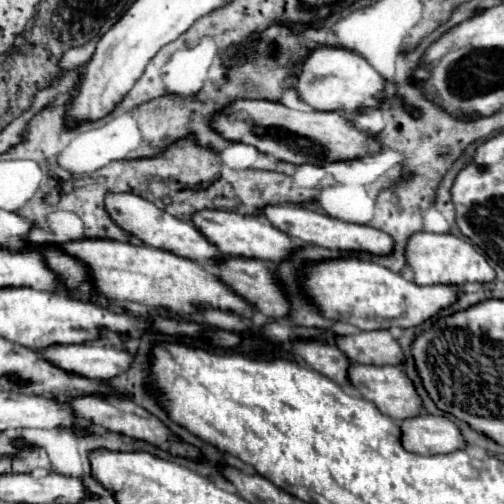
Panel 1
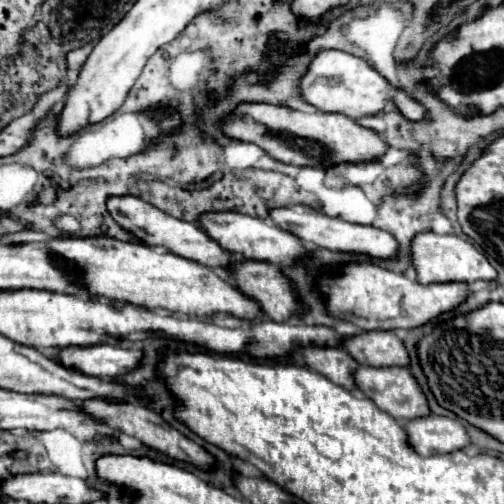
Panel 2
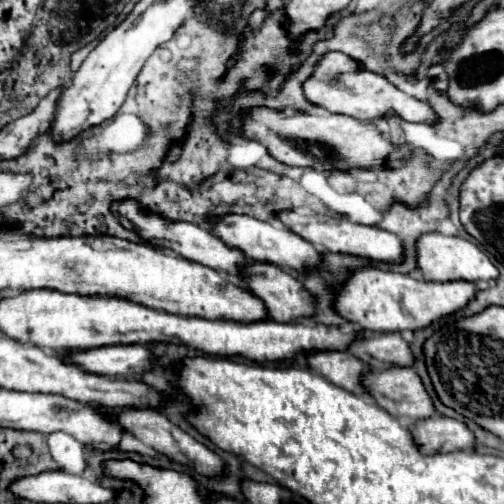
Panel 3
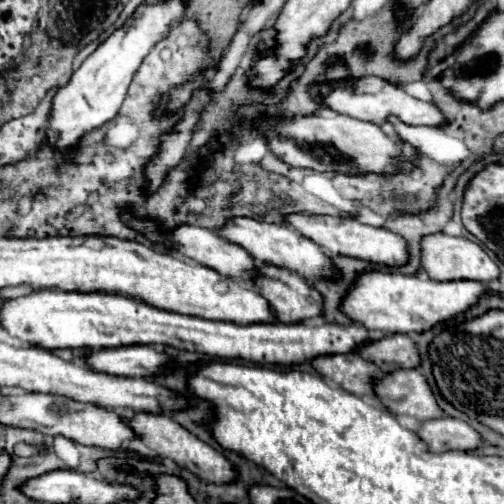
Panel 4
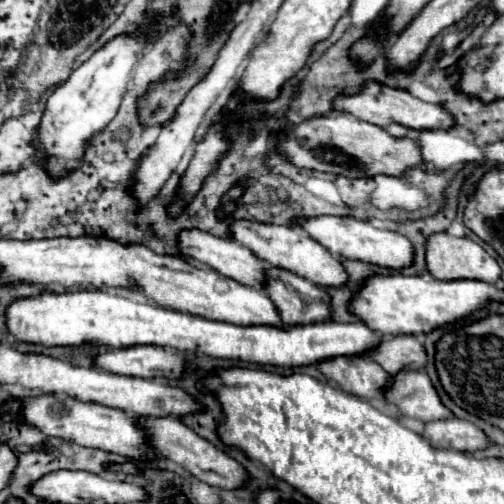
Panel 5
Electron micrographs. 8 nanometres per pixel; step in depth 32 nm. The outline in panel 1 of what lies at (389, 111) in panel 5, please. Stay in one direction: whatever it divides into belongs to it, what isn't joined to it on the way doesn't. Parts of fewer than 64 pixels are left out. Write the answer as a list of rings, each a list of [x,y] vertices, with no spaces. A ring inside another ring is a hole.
[[[316,46],[310,56],[302,62],[302,68],[296,76],[294,90],[300,100],[314,110],[346,110],[346,112],[364,112],[382,106],[386,80],[356,52],[344,48]]]

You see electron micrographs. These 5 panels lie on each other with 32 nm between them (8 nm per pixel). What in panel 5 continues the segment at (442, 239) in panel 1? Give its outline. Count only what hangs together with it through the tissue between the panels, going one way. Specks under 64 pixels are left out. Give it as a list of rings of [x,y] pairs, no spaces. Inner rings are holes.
[[[444,232],[436,236],[428,236],[428,248],[426,248],[426,270],[436,280],[482,280],[482,282],[496,282],[500,278],[500,266],[498,262],[476,242],[468,238],[454,238]]]

